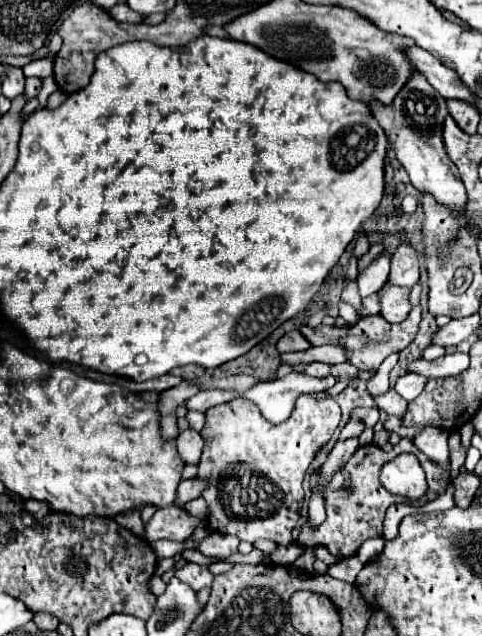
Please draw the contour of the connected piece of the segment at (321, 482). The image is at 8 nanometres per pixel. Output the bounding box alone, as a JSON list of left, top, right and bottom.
[299,433,465,561]

